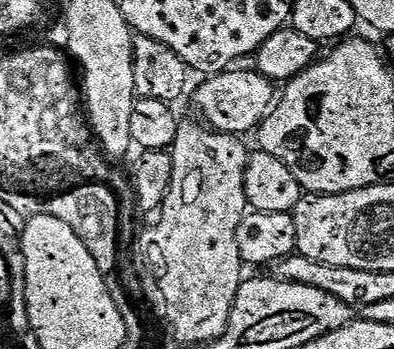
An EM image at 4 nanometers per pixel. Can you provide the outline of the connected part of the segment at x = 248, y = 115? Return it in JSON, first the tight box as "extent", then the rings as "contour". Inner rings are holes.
{"extent":[196,69,278,136],"contour":[[[229,69],[220,75],[203,80],[204,84],[196,91],[196,103],[204,110],[211,126],[222,135],[247,136],[247,131],[255,132],[274,106],[278,91],[275,91],[273,80],[260,74],[259,70],[240,71]]]}

